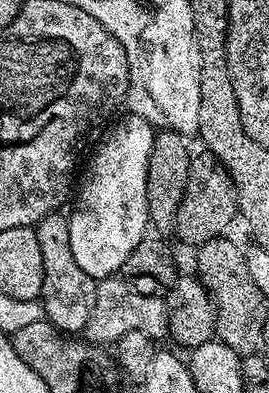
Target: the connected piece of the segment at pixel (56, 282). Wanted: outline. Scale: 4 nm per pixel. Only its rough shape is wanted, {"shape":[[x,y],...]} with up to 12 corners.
{"shape":[[69,218],[39,221],[40,302],[63,333],[85,332],[98,284],[76,265]]}

